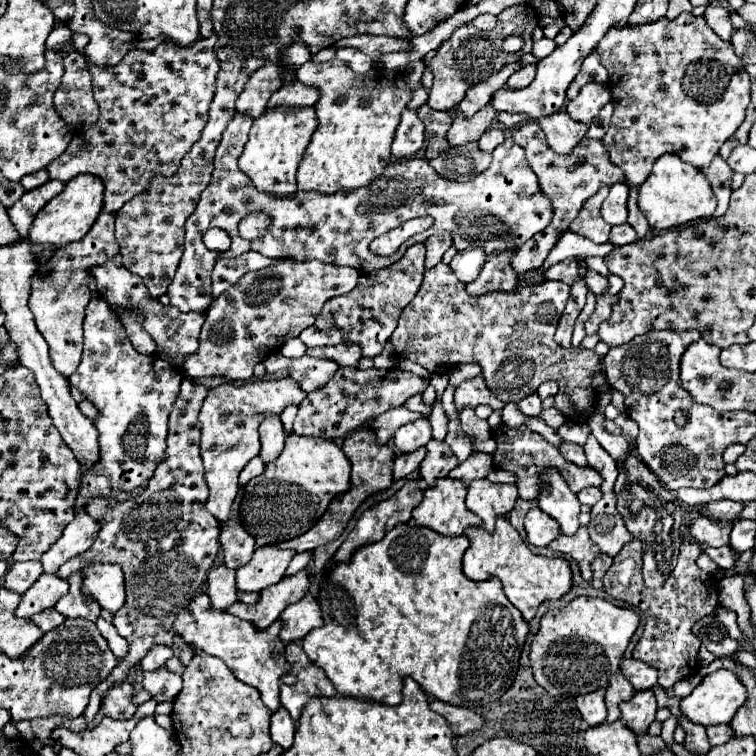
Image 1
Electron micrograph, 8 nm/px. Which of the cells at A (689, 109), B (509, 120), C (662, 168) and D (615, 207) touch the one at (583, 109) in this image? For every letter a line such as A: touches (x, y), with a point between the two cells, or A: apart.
A: touches (610, 91)
B: apart
C: apart
D: apart

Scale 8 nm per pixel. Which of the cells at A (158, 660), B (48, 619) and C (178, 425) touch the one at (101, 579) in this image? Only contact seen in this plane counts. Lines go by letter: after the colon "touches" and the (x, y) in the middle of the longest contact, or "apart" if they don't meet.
A: apart
B: apart
C: touches (123, 578)

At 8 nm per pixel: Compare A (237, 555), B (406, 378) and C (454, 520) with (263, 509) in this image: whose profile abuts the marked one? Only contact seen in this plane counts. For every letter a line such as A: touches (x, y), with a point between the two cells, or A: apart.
A: touches (248, 532)
B: touches (314, 436)
C: apart

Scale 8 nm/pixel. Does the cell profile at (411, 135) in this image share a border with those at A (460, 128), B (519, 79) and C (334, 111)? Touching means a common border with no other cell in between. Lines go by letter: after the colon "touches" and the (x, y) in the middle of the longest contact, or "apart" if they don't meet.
A: apart
B: apart
C: touches (394, 133)

